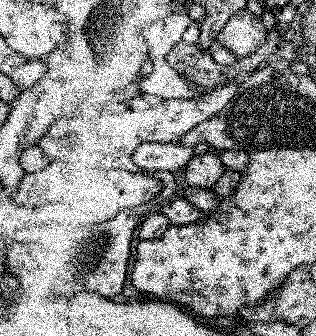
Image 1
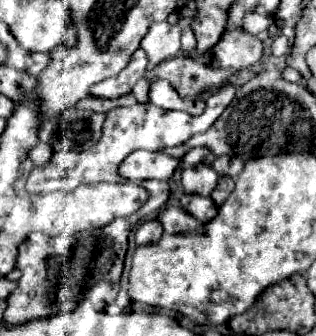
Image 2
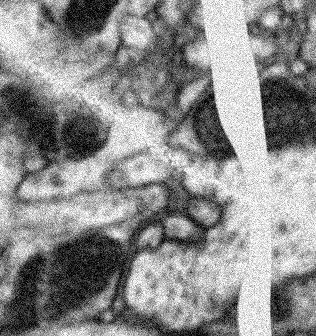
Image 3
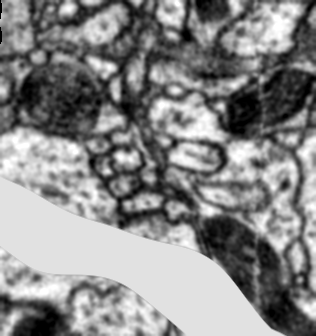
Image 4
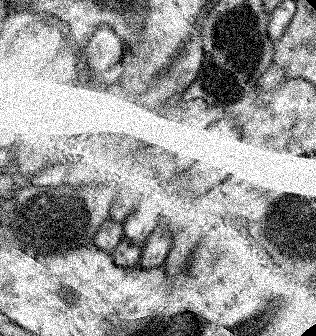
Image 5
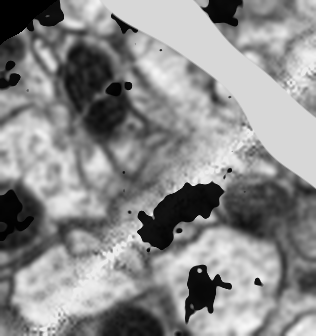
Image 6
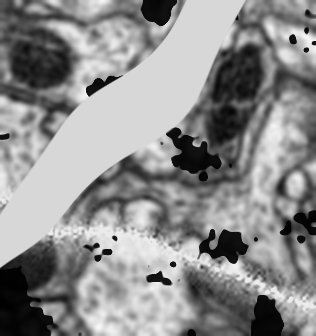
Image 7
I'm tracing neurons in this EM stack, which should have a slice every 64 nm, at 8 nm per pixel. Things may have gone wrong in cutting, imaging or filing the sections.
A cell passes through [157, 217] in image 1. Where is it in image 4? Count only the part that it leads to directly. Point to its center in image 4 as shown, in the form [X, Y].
[176, 208]

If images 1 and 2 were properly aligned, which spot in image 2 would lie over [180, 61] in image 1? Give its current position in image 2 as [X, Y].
[176, 70]

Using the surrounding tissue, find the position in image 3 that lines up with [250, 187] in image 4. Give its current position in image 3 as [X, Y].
[65, 203]

